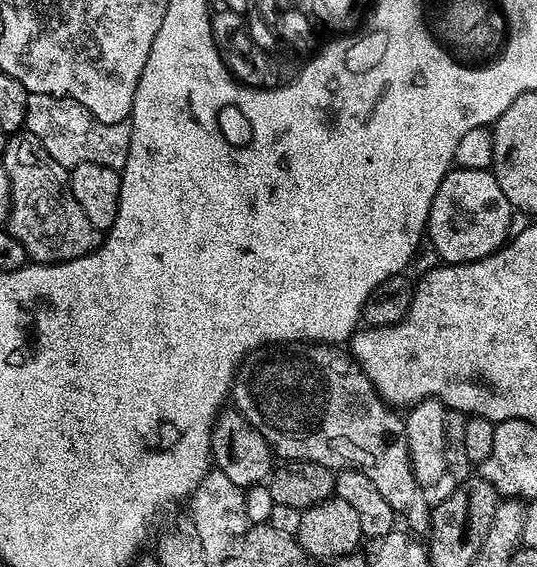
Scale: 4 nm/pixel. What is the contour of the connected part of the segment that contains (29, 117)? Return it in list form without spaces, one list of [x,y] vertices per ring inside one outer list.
[[[27,95],[24,130],[34,135],[60,167],[72,169],[84,163],[107,165],[118,169],[125,166],[129,152],[128,122],[104,123],[74,99],[56,99],[50,95]]]

